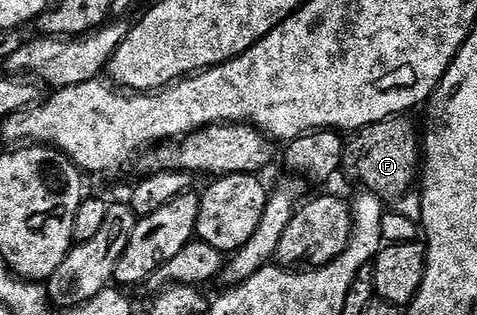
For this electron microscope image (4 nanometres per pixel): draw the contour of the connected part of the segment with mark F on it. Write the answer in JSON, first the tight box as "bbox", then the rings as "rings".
{"bbox":[344,115,422,202],"rings":[[[405,115],[382,120],[378,124],[369,124],[357,134],[349,137],[344,148],[344,160],[354,171],[356,179],[362,183],[365,191],[381,196],[383,201],[397,202],[402,195],[415,187],[420,176],[422,145],[420,132]]]}

